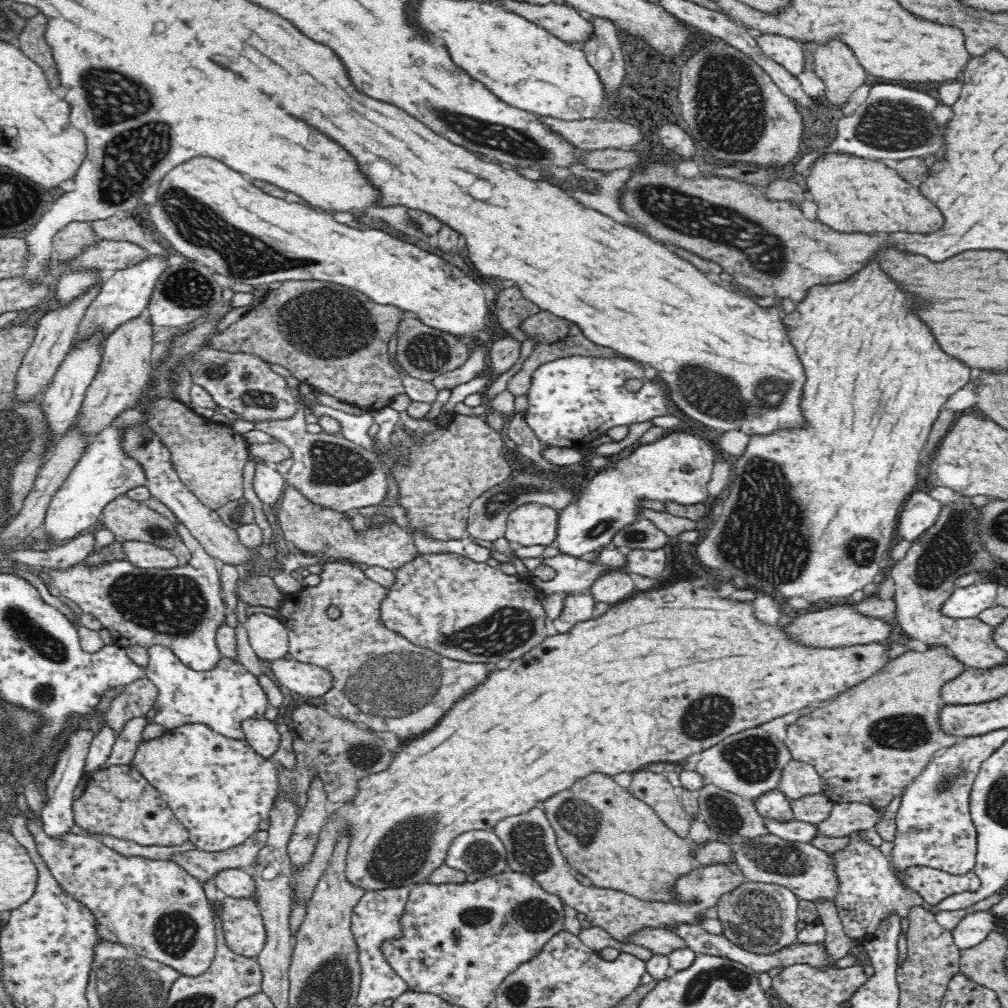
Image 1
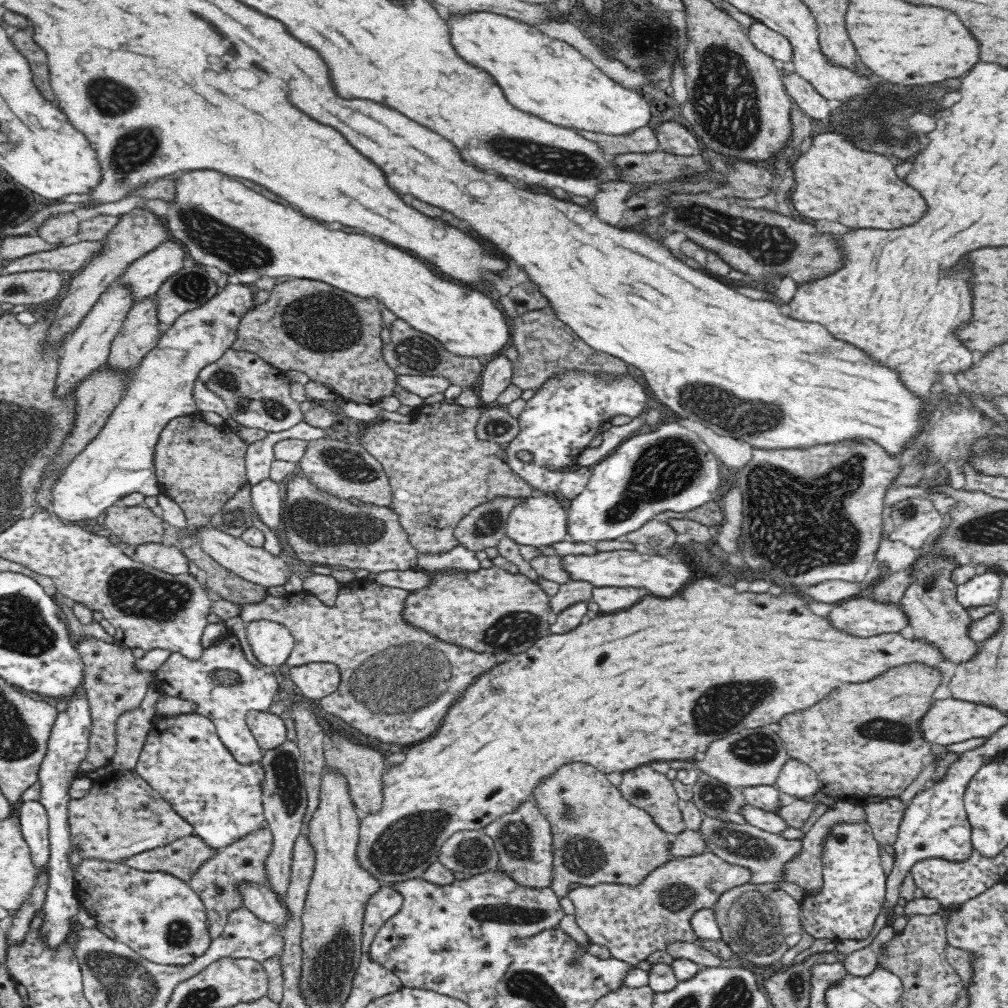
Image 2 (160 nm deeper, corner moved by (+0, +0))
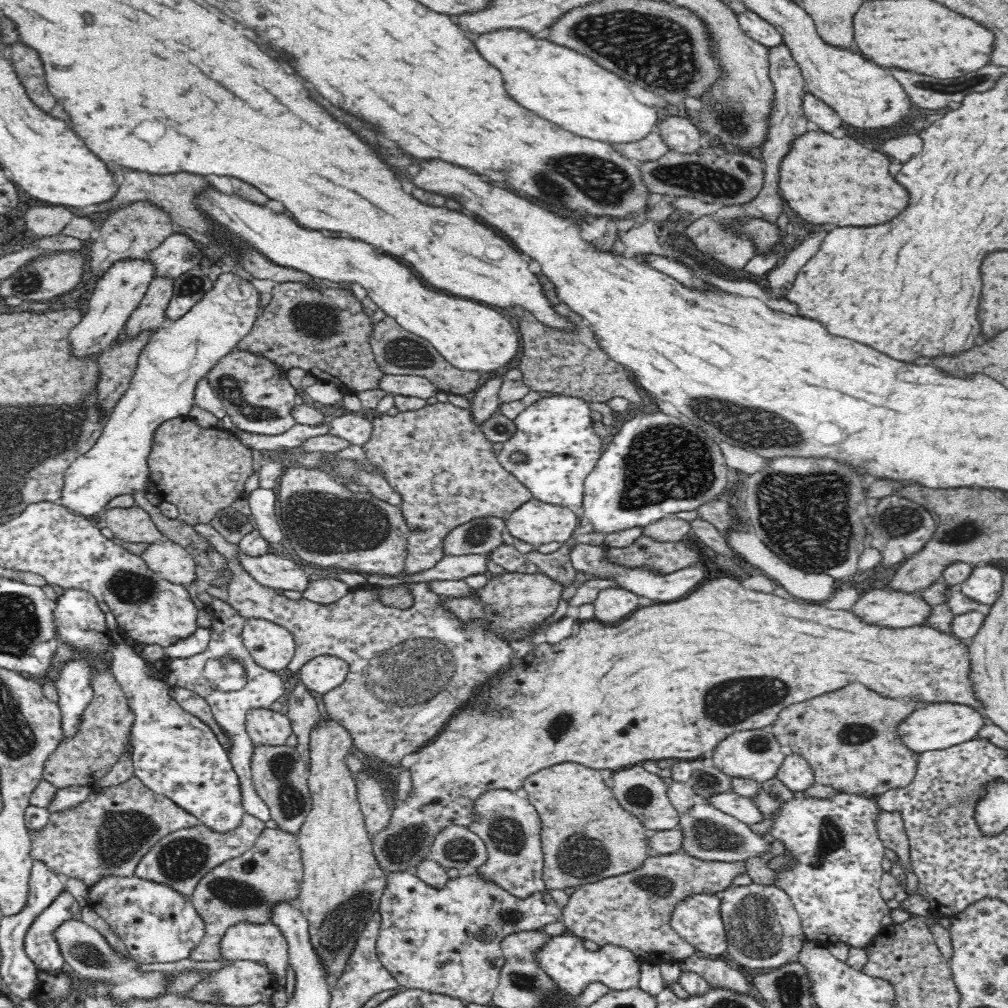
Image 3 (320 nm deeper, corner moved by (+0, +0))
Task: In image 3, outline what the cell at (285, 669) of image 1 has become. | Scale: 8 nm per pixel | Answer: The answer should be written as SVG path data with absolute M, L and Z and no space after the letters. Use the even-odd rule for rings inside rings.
M323 655L312 658L299 670L299 680L308 687L308 690L326 694L346 680L349 665L339 657Z

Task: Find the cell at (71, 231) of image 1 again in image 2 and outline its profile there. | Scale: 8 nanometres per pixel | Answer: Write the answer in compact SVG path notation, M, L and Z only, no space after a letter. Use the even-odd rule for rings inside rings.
M72 212L52 214L36 228L37 234L50 244L71 242L78 232L78 218Z

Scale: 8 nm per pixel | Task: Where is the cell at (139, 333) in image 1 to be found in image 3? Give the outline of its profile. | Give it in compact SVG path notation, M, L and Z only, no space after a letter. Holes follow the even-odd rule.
M155 276L148 285L146 294L140 301L138 308L126 324L129 338L140 334L142 330L158 329L168 323L166 317L167 305L175 291L175 278Z

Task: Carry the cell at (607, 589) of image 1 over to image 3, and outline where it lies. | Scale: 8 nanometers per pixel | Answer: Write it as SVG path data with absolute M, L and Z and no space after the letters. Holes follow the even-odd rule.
M608 588L602 590L596 601L594 620L604 625L614 625L627 619L638 608L638 596L630 590Z

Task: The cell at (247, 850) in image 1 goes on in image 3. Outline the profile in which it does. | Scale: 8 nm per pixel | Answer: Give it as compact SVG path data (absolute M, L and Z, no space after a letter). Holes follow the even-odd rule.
M265 828L254 846L239 857L227 860L223 865L217 866L206 873L190 898L192 906L204 921L204 936L198 946L192 949L188 958L198 962L210 960L223 960L221 942L227 930L238 923L264 924L271 922L273 908L278 903L296 904L300 894L300 882L303 878L303 866L300 858L300 845L297 835L286 832L280 828Z

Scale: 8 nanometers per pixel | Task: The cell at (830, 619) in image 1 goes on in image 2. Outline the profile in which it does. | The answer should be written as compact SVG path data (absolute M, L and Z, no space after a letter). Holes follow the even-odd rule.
M851 598L841 602L830 612L830 620L836 628L842 628L854 636L876 636L886 632L899 633L910 625L901 603L882 602L869 598Z

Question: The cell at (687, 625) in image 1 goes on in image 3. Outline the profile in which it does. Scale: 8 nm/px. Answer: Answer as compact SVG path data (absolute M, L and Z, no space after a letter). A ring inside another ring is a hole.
M734 578L708 580L696 592L686 596L684 600L678 600L672 604L654 604L654 606L640 608L632 616L614 625L604 625L594 619L583 621L580 623L576 636L570 635L555 645L541 643L533 651L530 652L530 656L519 659L510 670L504 671L497 677L492 677L485 689L480 691L477 701L470 703L464 710L458 711L450 719L448 726L438 734L438 738L430 746L424 746L424 750L418 751L420 760L412 768L409 768L413 787L412 793L403 806L392 808L391 821L387 829L377 835L370 836L373 842L373 853L384 870L414 873L414 868L420 864L420 861L430 857L432 840L440 832L440 828L446 828L450 824L466 827L474 820L474 815L472 815L474 802L486 790L494 790L494 788L522 789L524 780L531 774L561 762L577 762L591 769L606 768L606 770L618 771L638 765L644 760L658 761L672 758L691 761L701 759L708 756L727 736L743 730L769 727L779 716L779 712L787 706L810 700L814 696L820 696L826 692L840 690L850 682L862 682L886 698L914 698L923 706L928 703L949 702L963 704L976 710L983 707L983 704L977 699L971 681L970 649L968 645L965 645L962 638L944 631L938 631L938 629L924 624L907 626L900 628L900 630L872 626L848 610L830 610L826 606L806 602L800 598L784 600L784 598L774 596L774 594L746 590Z

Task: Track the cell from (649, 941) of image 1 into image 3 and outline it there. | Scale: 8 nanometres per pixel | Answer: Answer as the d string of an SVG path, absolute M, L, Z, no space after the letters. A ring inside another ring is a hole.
M694 954L679 961L679 965L683 971L699 974L712 990L730 990L735 994L750 995L751 998L754 996L751 994L752 985L744 974L720 958L706 956L699 958Z

